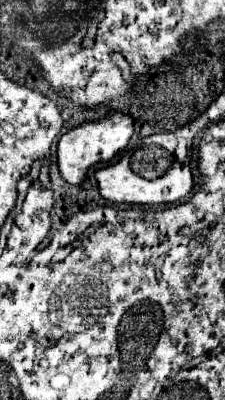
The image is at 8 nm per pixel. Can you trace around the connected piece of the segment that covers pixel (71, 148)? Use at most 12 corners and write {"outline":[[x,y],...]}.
{"outline":[[126,112],[84,122],[58,142],[58,168],[80,184],[134,134]]}

